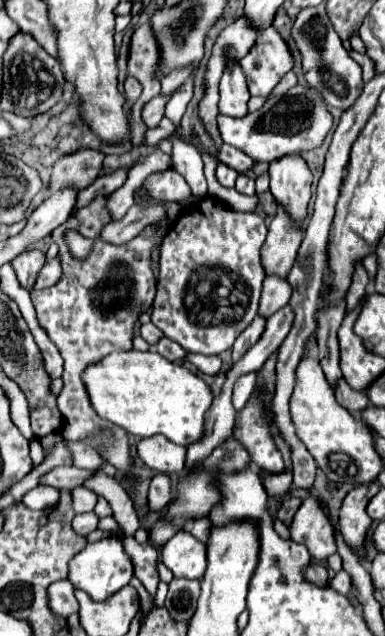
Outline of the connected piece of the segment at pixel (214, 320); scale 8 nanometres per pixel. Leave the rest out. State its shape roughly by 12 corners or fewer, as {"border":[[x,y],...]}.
{"border":[[214,198],[160,244],[152,324],[222,354],[258,314],[264,218]]}

